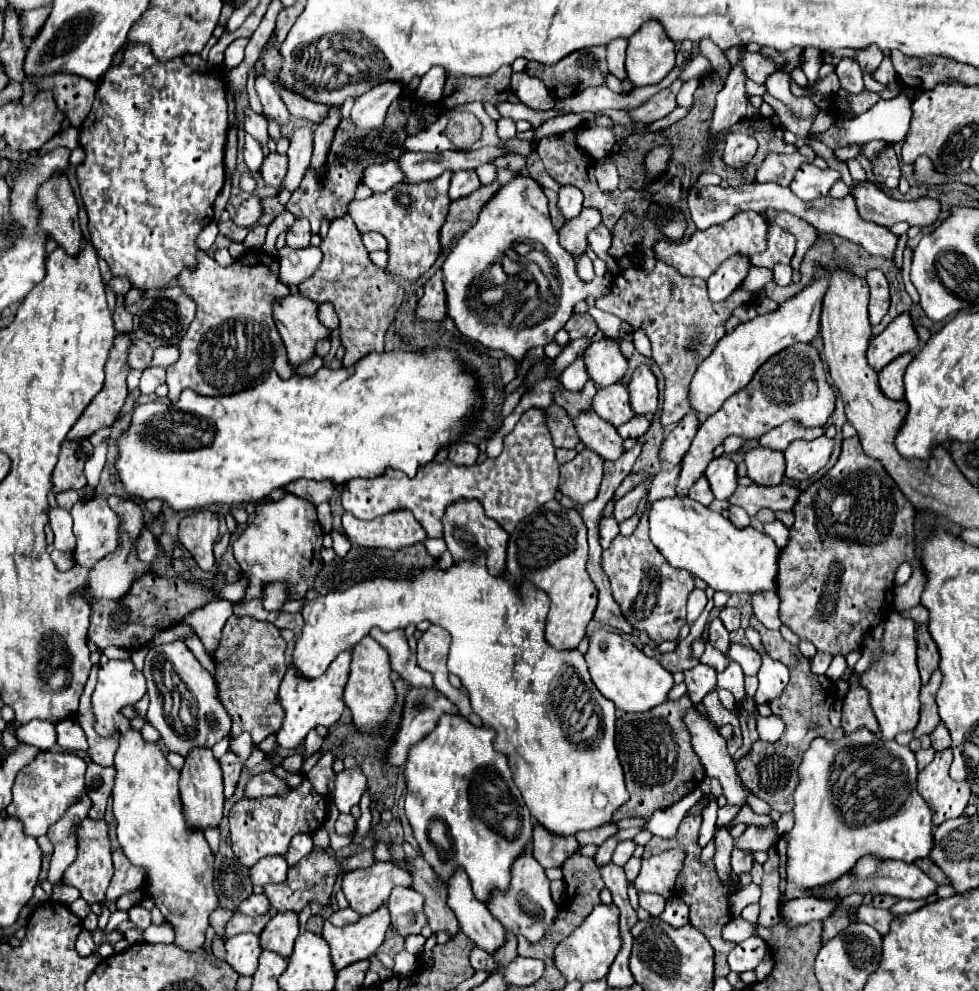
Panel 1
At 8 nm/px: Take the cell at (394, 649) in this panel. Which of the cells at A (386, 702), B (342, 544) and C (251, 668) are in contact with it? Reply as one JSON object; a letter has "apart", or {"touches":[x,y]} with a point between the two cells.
{"A":{"touches":[384,649]},"B":"apart","C":"apart"}

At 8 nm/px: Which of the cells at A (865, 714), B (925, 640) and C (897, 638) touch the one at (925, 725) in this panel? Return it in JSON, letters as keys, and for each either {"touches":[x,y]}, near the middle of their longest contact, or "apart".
{"A":"apart","B":{"touches":[930,677]},"C":{"touches":[919,708]}}

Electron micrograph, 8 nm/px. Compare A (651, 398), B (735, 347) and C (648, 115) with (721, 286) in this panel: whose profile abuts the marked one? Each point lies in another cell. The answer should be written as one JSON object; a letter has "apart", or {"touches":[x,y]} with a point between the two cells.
{"A":"apart","B":"apart","C":"apart"}

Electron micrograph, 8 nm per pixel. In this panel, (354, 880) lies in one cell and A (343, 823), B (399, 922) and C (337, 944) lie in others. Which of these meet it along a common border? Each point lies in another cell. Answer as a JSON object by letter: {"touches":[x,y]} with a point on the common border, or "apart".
{"A":"apart","B":{"touches":[394,888]},"C":{"touches":[373,911]}}

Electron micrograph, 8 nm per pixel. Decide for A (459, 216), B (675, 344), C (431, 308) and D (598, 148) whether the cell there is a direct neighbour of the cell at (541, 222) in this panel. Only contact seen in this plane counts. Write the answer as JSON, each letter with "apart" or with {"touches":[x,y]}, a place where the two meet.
{"A":{"touches":[480,212]},"B":{"touches":[608,290]},"C":{"touches":[444,291]},"D":"apart"}

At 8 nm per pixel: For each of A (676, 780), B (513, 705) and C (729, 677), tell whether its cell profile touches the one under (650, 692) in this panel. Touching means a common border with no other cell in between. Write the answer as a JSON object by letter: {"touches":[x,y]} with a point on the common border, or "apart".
{"A":{"touches":[646,710]},"B":{"touches":[596,686]},"C":"apart"}

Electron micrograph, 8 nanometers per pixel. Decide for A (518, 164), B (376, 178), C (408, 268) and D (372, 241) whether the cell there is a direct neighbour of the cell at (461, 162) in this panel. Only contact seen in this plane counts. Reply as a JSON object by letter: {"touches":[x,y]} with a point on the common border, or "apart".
{"A":{"touches":[500,156]},"B":{"touches":[401,170]},"C":{"touches":[429,180]},"D":"apart"}

